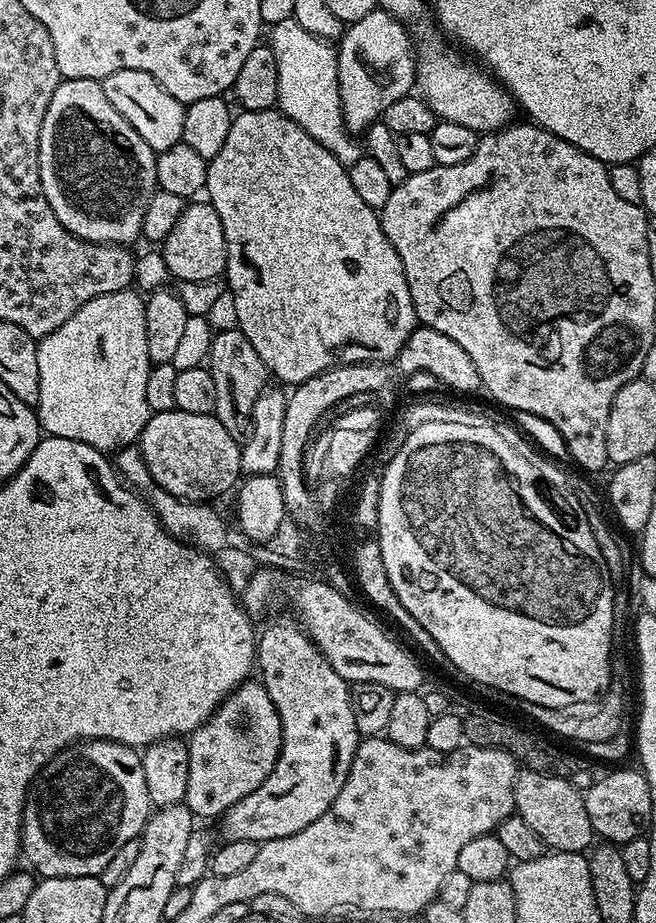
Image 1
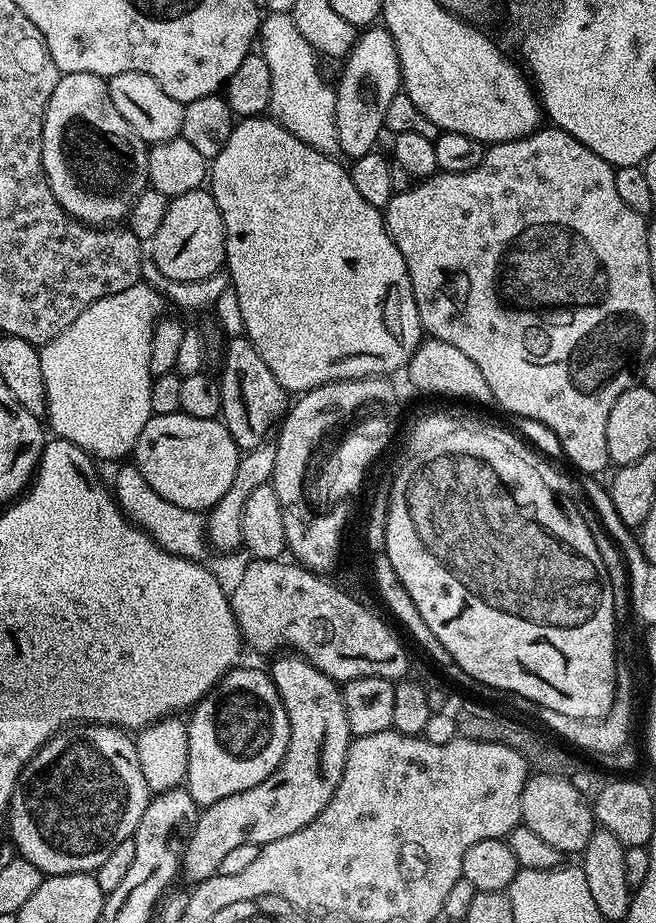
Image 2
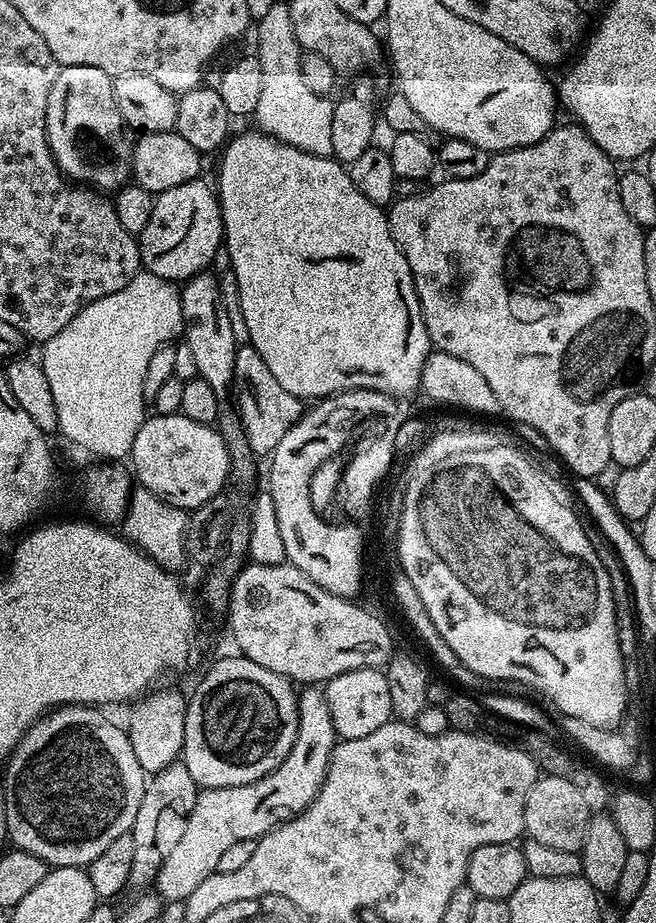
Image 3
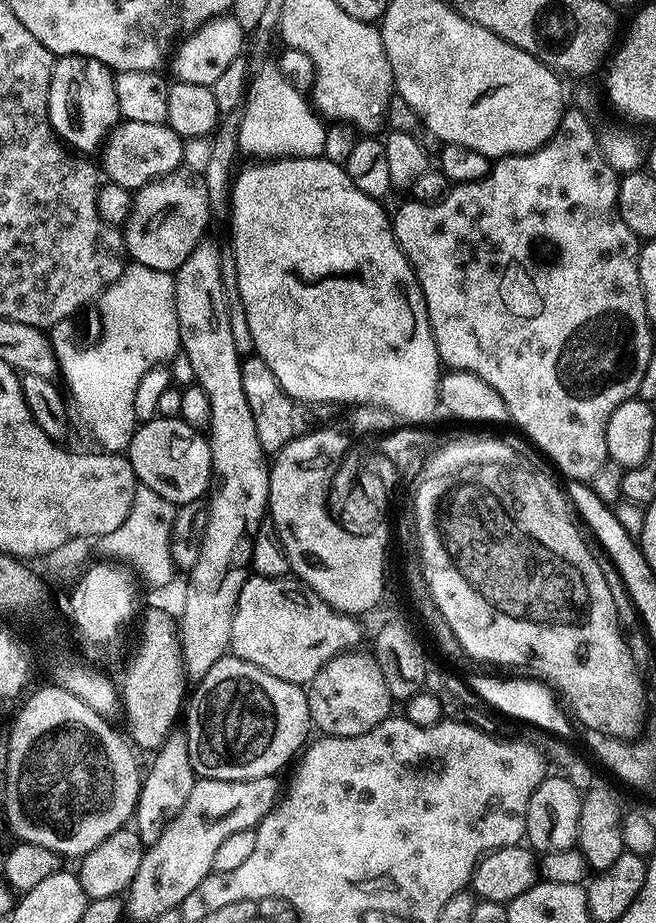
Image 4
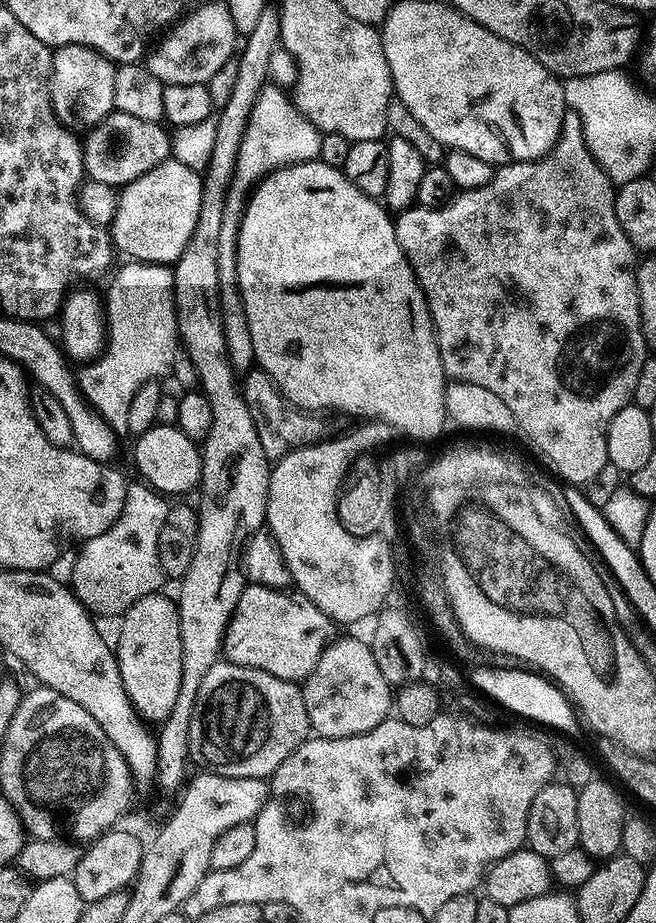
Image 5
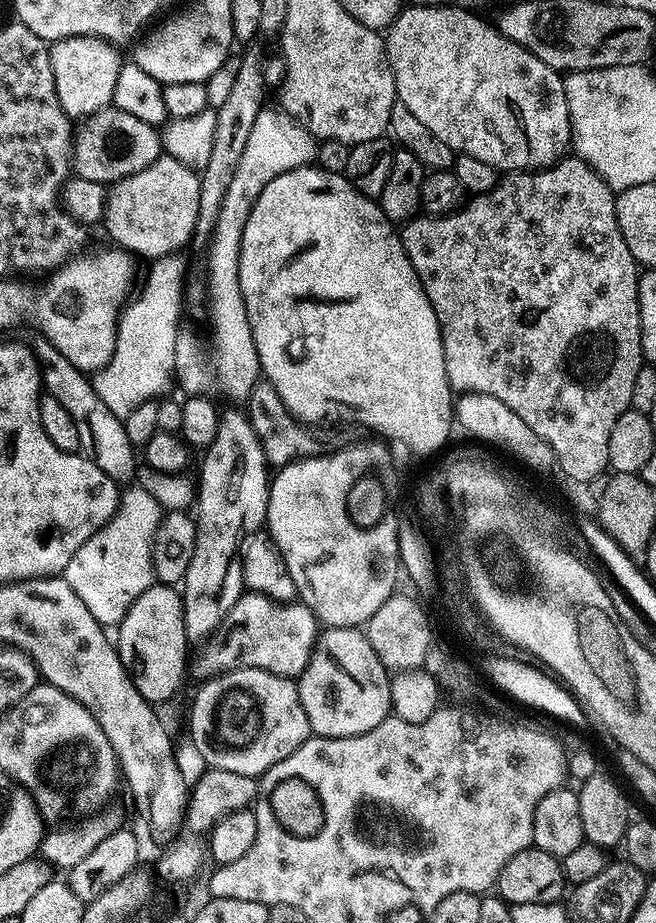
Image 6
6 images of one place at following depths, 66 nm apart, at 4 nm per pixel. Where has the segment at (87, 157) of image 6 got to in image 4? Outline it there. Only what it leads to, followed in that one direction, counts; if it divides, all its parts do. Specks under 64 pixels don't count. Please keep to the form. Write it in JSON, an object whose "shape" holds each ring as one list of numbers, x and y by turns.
{"shape":[[124,120,116,125,108,133,108,139,103,145,104,152,104,172,107,179,113,184,122,186,129,190,139,190,145,188,154,180,159,180,179,169,184,162,184,140,176,131,168,127,167,123,154,124,152,122,130,122]]}

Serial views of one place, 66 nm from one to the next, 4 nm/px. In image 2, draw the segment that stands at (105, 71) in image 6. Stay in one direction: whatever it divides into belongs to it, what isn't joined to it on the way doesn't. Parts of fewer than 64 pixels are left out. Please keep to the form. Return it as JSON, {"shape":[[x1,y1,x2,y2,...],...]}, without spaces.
{"shape":[[63,73,50,94,42,126,42,166,54,198,74,219,93,226,116,226,127,221,134,202,142,195,148,183,148,150,138,134,118,114,110,102,110,90,105,77,94,74]]}

